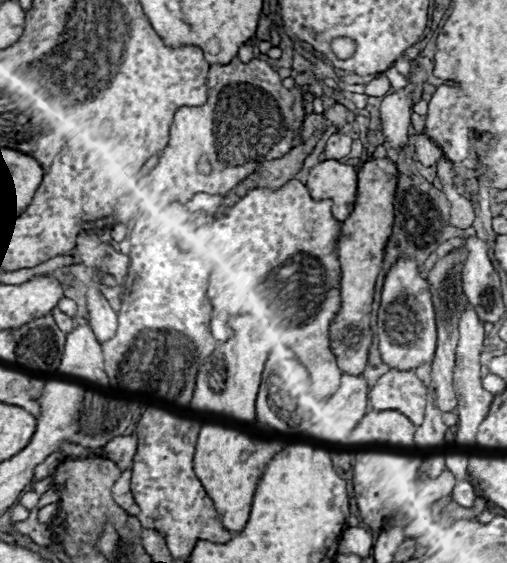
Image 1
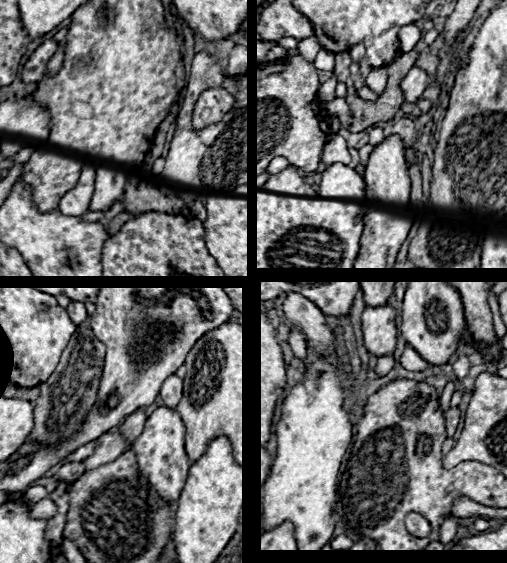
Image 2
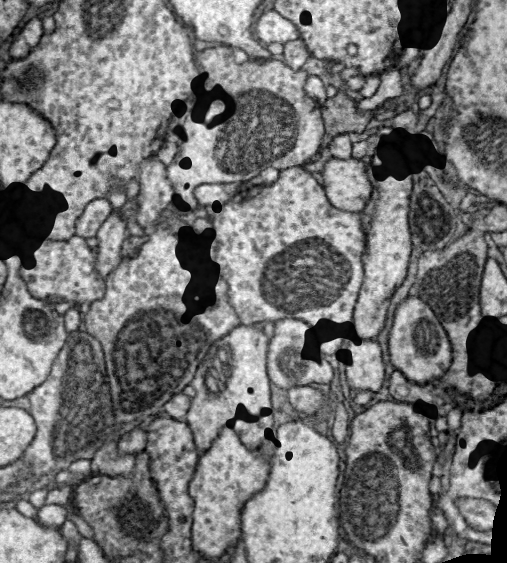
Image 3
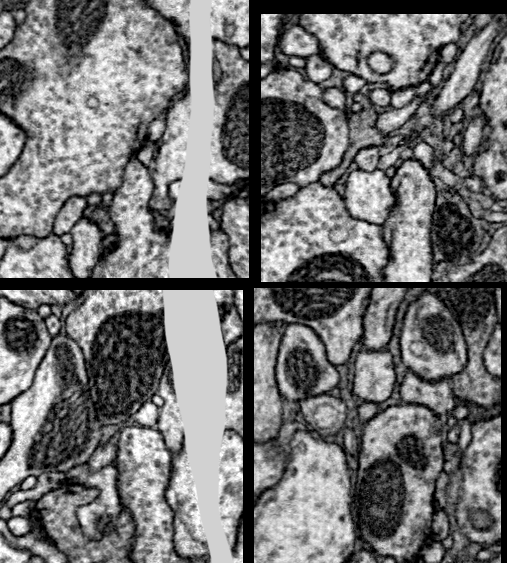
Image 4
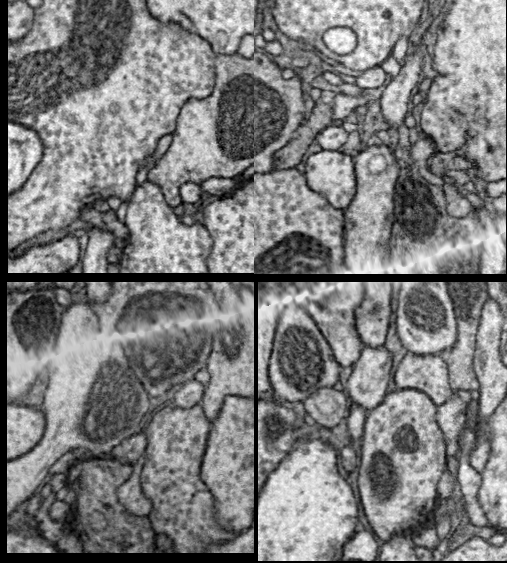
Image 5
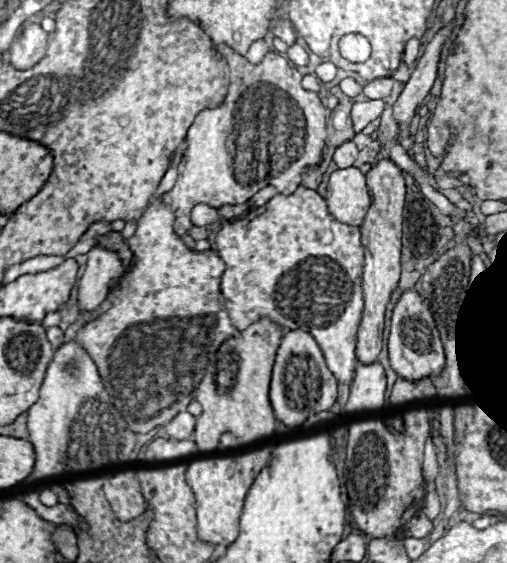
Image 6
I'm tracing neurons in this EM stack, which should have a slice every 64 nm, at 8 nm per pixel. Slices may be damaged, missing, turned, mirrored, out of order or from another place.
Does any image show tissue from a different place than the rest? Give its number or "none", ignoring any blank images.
none

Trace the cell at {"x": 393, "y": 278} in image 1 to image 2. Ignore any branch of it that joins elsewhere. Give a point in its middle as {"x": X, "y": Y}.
{"x": 433, "y": 320}

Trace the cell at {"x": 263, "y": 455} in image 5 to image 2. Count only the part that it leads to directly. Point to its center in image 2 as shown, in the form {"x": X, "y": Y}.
{"x": 210, "y": 509}

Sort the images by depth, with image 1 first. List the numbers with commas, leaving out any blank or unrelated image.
1, 5, 6, 4, 3, 2

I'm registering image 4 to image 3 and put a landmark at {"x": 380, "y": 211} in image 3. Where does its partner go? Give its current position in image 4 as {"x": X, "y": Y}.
{"x": 405, "y": 224}

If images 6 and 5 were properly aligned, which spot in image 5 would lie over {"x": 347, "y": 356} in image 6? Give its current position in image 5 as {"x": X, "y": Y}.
{"x": 350, "y": 336}

